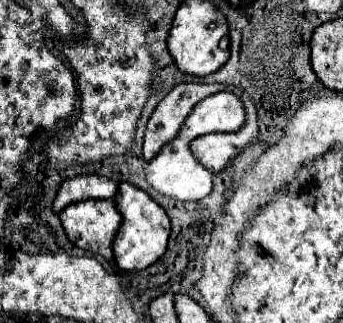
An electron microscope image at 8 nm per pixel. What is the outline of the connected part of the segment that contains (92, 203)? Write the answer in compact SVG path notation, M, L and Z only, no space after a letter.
M90 199L72 203L72 207L66 207L60 213L60 221L76 247L102 255L110 263L114 261L112 241L122 223L114 201Z

